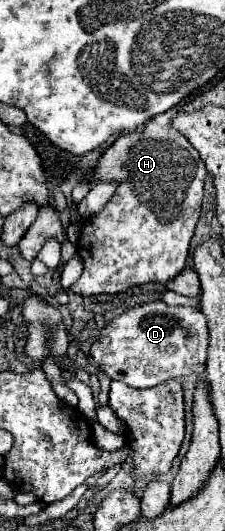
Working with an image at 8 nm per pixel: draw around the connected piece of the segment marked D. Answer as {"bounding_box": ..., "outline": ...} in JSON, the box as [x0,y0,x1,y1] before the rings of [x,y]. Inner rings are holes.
{"bounding_box":[91,300,207,388],"outline":[[[161,300],[131,308],[109,322],[99,340],[91,346],[91,356],[101,364],[111,380],[137,388],[151,388],[171,378],[181,378],[205,366],[207,358],[207,320],[199,308],[167,306]]]}

